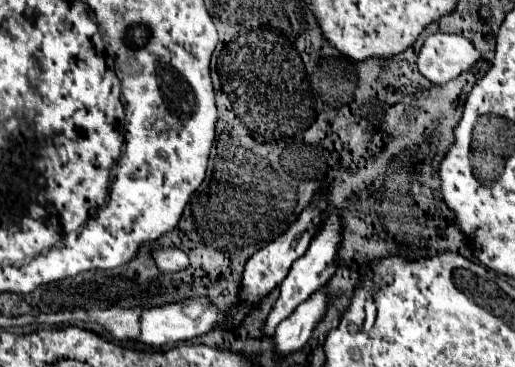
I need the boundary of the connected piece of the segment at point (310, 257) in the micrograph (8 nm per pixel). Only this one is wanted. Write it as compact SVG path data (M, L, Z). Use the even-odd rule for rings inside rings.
M330 218L328 224L324 226L324 230L310 242L308 252L292 264L288 276L286 276L286 278L282 280L282 284L280 284L280 296L278 296L278 300L276 300L272 312L268 314L268 318L264 320L262 334L264 334L266 338L272 338L276 326L278 326L284 318L288 318L288 316L296 310L298 304L302 304L302 302L308 300L316 290L320 290L320 288L330 280L330 276L336 272L336 266L338 266L336 248L338 248L338 244L340 244L340 230L342 230L342 220Z

